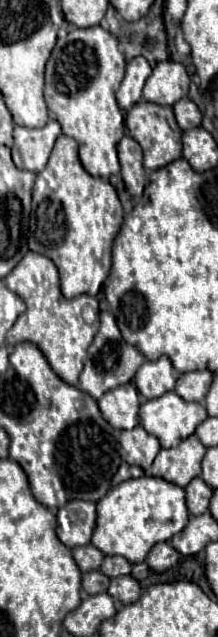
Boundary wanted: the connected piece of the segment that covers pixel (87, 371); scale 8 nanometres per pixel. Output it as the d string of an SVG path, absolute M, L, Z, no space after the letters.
M103 311L99 319L101 319L101 327L99 327L89 351L87 351L85 367L83 367L83 371L79 375L79 389L87 391L95 399L99 399L105 391L109 391L109 389L113 389L117 385L129 383L135 377L137 369L145 361L143 355L135 347L131 347L131 345L127 345L123 341L121 331L119 331L119 327L115 323L115 317L109 311Z

